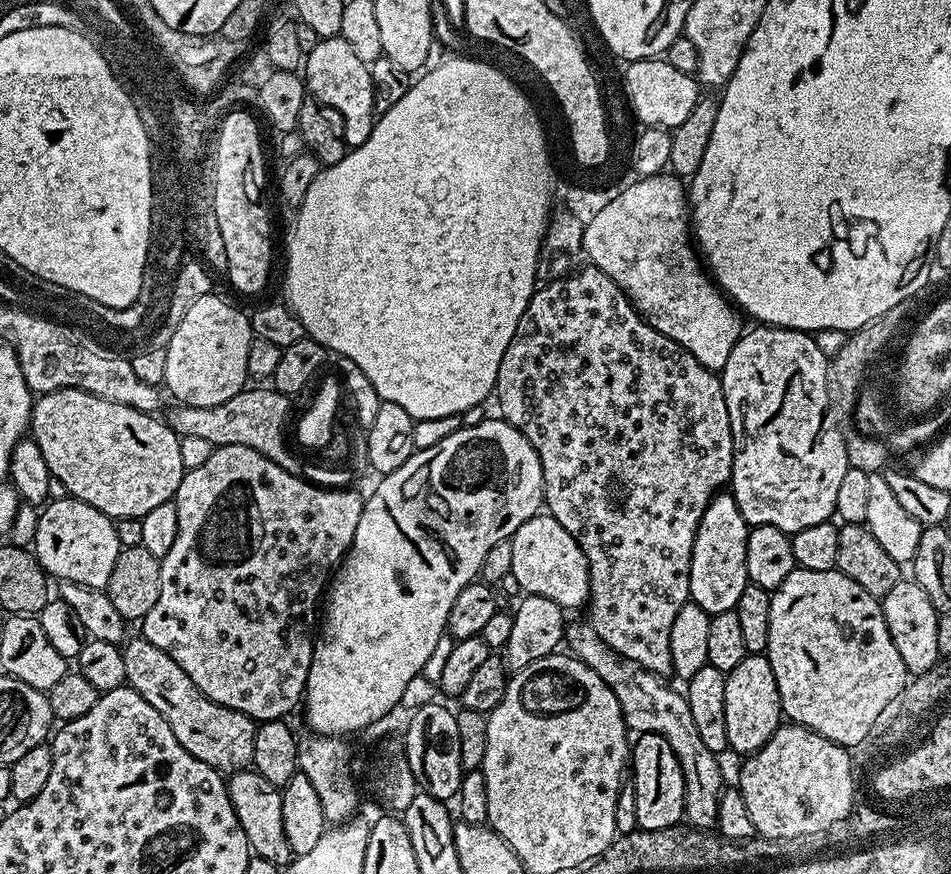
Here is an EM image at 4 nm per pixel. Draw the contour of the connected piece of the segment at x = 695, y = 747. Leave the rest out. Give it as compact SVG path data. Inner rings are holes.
M587 622L569 623L564 629L564 640L566 648L568 644L567 651L586 662L586 666L590 666L590 670L594 670L594 674L598 674L598 678L602 678L602 682L606 682L614 690L622 708L624 723L633 733L656 733L669 742L670 750L674 750L674 758L678 758L678 766L682 766L684 820L694 828L715 829L719 818L719 800L726 781L724 772L716 761L719 760L717 753L707 748L699 737L687 697L681 691L679 693L666 685L668 683L663 677L639 669L634 661L606 646L606 642L598 638L598 634Z

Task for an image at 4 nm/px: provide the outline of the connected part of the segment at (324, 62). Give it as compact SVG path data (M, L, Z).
M338 36L323 37L310 50L302 61L302 79L307 95L328 108L342 114L344 137L349 149L362 146L370 138L374 123L374 89L372 89L372 70L369 65L356 57L354 50Z

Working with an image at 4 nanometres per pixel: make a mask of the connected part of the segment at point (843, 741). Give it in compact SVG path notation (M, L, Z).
M795 568L771 593L770 642L766 653L774 670L774 682L778 682L780 711L793 724L801 724L811 732L822 734L843 748L855 749L864 741L866 734L882 710L886 710L894 698L908 683L910 673L902 662L886 630L886 618L877 597L866 594L858 582L846 578L835 570L806 570Z

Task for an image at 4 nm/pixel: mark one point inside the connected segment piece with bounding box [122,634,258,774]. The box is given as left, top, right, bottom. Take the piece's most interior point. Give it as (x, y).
(223, 738)

